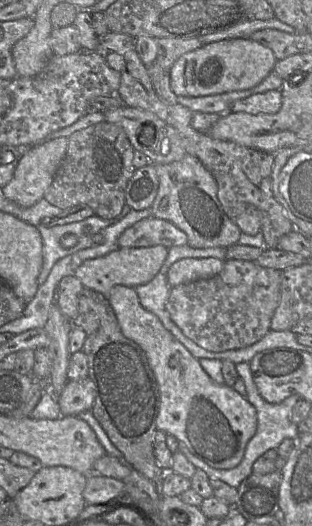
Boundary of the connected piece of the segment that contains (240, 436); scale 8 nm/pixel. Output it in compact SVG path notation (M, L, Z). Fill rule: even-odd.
M124 285L114 286L108 300L113 308L125 337L137 343L146 353L150 367L159 384L160 408L157 416L157 430L174 435L189 451L216 469L235 468L243 459L248 442L258 427L256 408L233 387L218 384L200 365L188 349L168 331L160 319L140 304L136 289Z

